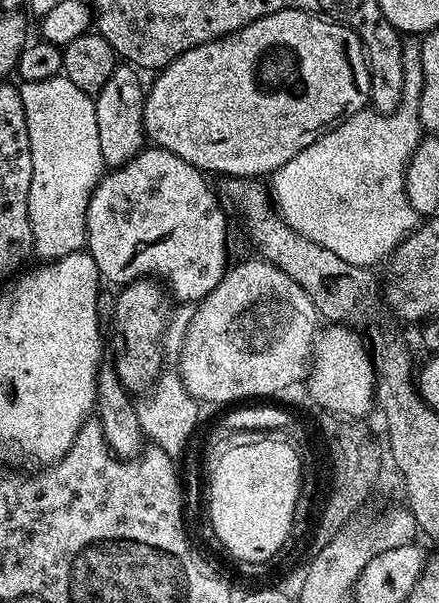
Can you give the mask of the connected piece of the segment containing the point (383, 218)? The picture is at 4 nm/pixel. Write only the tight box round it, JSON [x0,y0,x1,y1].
[271,39,423,269]

